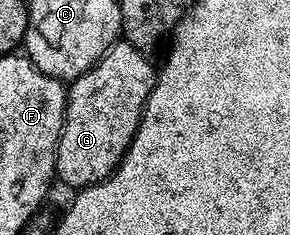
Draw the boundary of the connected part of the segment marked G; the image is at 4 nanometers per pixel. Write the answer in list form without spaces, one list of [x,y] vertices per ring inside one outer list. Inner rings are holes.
[[[119,40],[88,72],[69,83],[66,115],[56,156],[57,181],[81,188],[103,182],[122,163],[126,150],[136,136],[142,109],[156,81],[156,66],[131,42]]]

